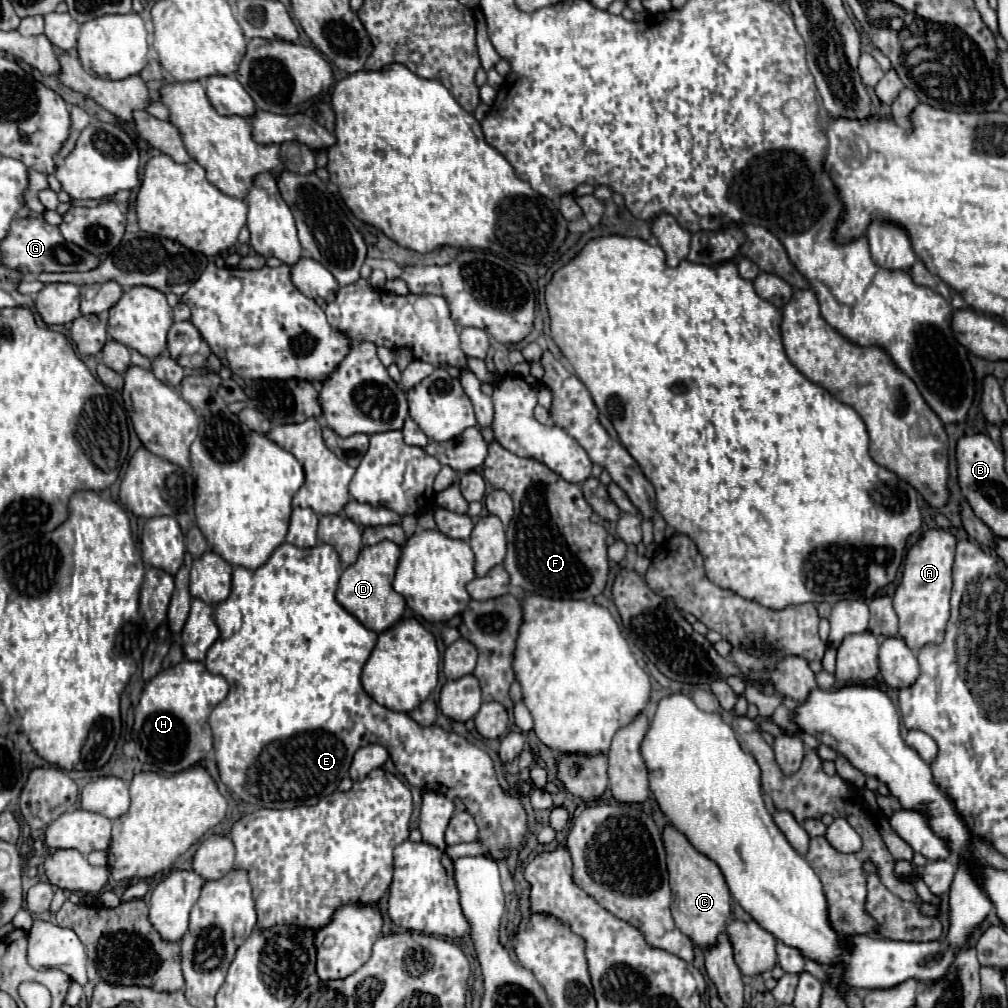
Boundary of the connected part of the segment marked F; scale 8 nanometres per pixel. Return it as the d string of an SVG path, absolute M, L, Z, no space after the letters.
M496 442L490 444L488 450L490 452L484 462L484 476L494 488L506 490L512 496L516 508L516 514L506 530L508 554L504 560L504 568L510 574L512 586L546 598L592 602L604 590L608 580L608 554L606 554L608 546L604 526L594 524L590 520L592 508L584 500L580 486L566 482L556 472L546 468L542 462L532 458L520 458Z

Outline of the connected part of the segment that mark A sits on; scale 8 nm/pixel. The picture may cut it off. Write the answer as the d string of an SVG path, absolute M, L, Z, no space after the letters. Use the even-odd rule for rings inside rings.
M928 530L922 540L918 540L906 554L906 564L904 564L904 574L902 582L896 588L894 594L894 610L900 620L898 636L906 642L908 648L914 652L922 650L926 644L940 644L946 634L946 622L950 618L950 590L952 590L952 562L954 562L954 548L956 548L956 538L948 530Z

